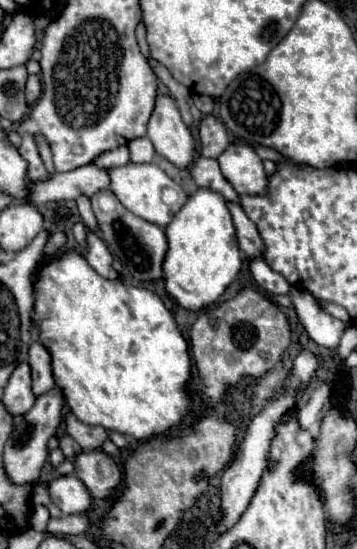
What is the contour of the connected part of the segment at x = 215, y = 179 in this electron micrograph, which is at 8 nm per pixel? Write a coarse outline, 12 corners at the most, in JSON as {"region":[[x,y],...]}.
{"region":[[197,157],[189,167],[199,187],[219,191],[239,205],[239,195],[223,179],[217,159]]}

